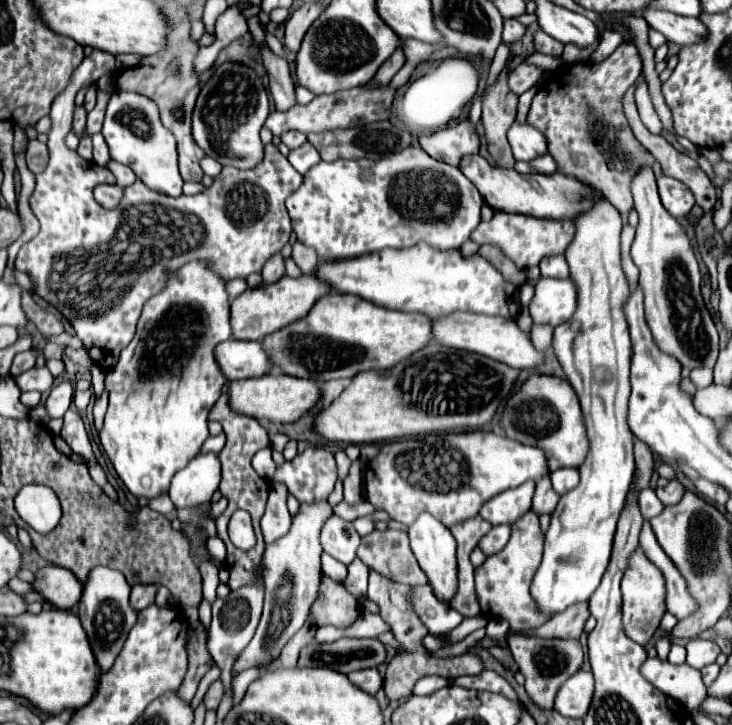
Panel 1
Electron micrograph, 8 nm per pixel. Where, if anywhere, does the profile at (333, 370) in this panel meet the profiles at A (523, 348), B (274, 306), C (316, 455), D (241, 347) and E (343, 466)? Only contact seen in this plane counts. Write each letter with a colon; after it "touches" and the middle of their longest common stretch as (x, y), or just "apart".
A: touches (432, 330)
B: touches (299, 319)
C: apart
D: touches (268, 355)
E: apart

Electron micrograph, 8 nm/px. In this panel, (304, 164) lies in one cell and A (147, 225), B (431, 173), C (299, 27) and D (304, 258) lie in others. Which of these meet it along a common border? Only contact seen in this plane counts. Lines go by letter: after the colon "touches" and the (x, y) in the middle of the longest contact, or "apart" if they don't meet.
A: touches (294, 167)
B: touches (312, 166)
C: apart
D: apart

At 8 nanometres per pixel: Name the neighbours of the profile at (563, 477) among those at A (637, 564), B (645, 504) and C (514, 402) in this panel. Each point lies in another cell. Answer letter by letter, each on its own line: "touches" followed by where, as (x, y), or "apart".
A: apart
B: apart
C: touches (564, 467)

